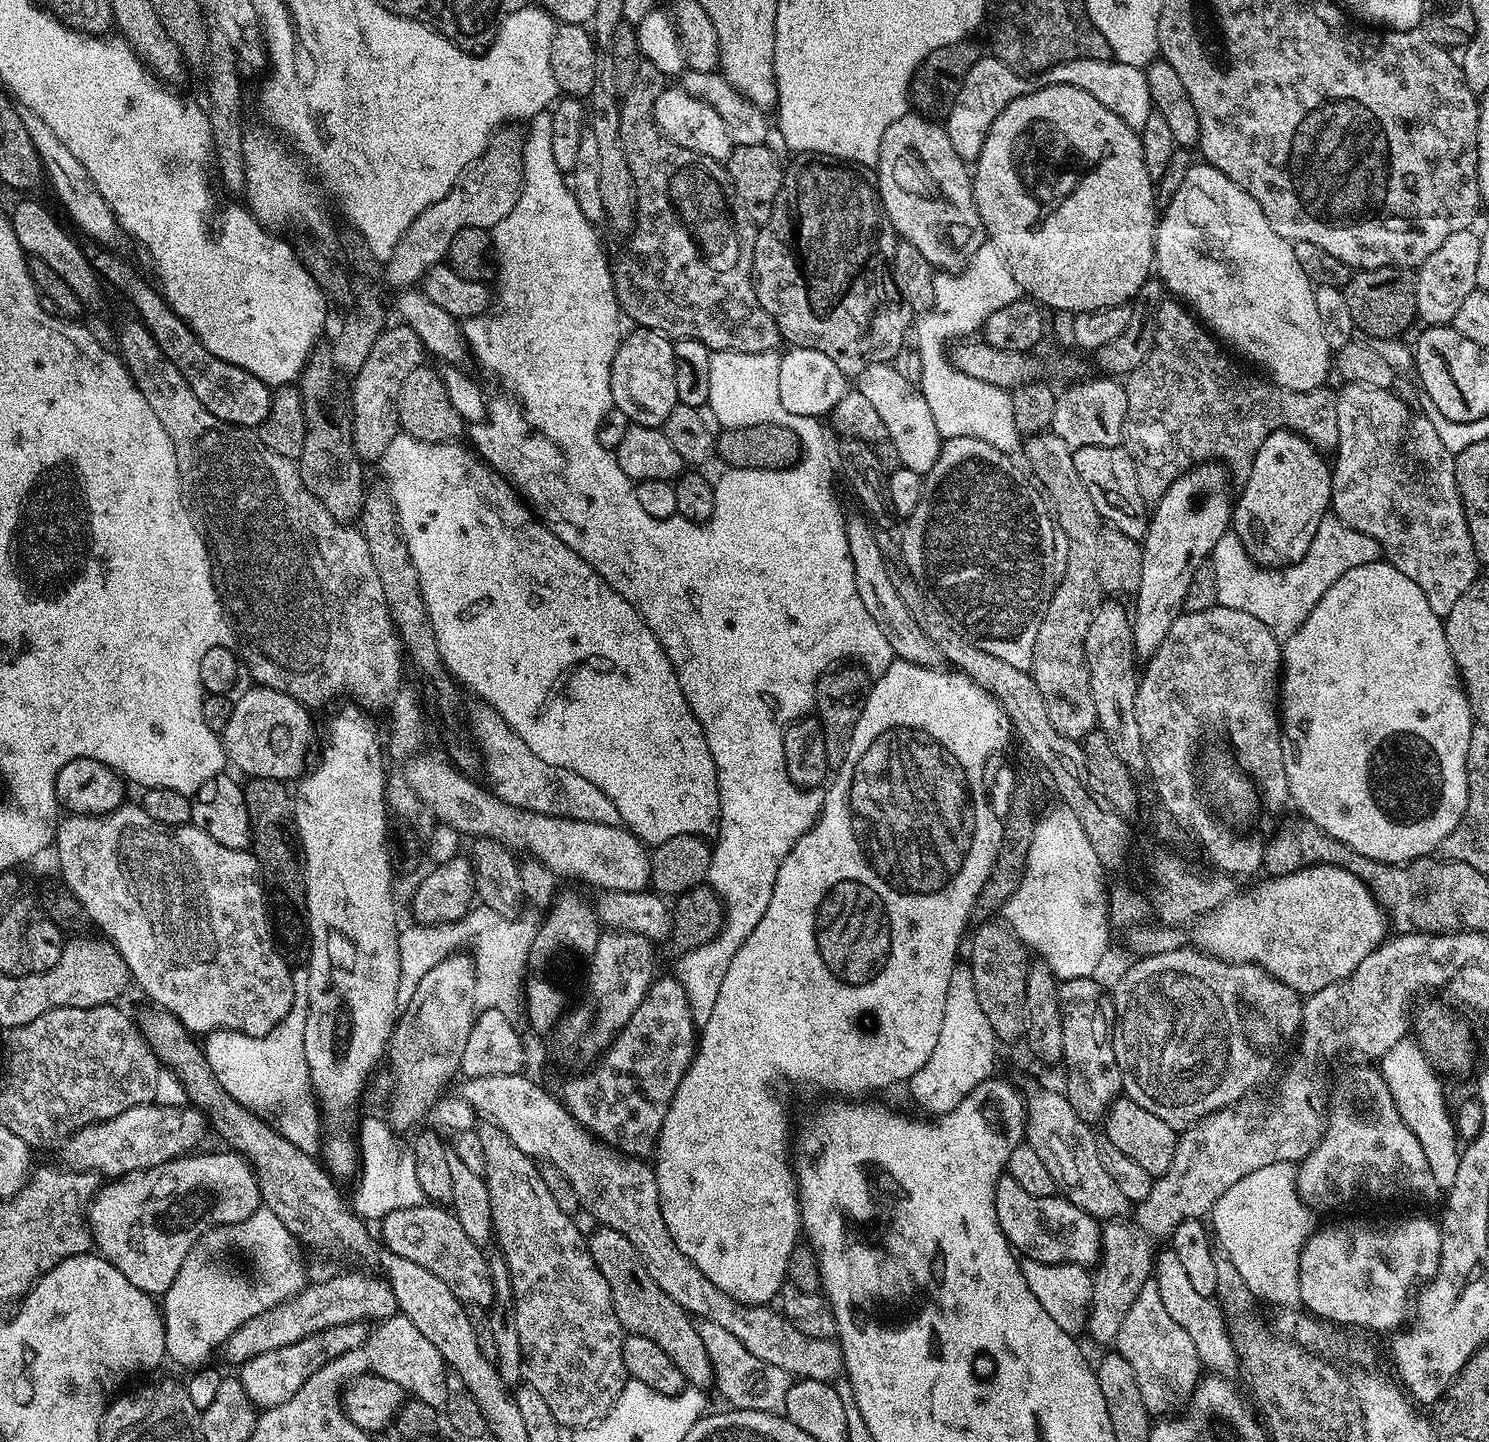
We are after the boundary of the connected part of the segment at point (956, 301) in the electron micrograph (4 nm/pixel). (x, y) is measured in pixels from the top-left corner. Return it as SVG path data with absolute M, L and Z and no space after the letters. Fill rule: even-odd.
M986 242L978 249L968 262L968 267L953 274L943 270L934 275L934 300L930 314L917 319L914 324L914 347L923 353L922 372L918 387L926 402L929 403L930 413L933 414L934 424L937 426L938 434L944 440L962 438L964 432L964 375L962 376L940 376L940 360L937 360L935 351L946 346L959 332L964 334L976 334L983 329L986 318L994 314L994 310L1002 310L1002 306L1010 306L1010 302L1021 299L1022 293L1018 282L1014 282L1014 274L1010 274L1010 266L1002 258L1002 254L990 242Z

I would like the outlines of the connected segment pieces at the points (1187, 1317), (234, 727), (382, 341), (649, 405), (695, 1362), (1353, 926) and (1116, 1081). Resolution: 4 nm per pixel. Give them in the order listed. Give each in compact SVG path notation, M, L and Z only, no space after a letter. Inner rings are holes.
M1165 1250L1155 1253L1154 1282L1158 1286L1162 1306L1166 1306L1166 1314L1170 1314L1170 1318L1174 1318L1174 1322L1178 1322L1178 1326L1182 1326L1186 1334L1190 1334L1190 1342L1194 1342L1194 1350L1198 1350L1201 1365L1218 1374L1228 1374L1232 1367L1235 1369L1238 1361L1225 1314L1220 1311L1220 1305L1215 1299L1198 1294L1198 1290L1194 1290L1176 1252Z
M251 687L240 697L235 697L230 718L222 729L227 763L231 767L233 764L237 773L245 772L243 775L248 778L257 776L285 782L292 782L292 779L295 781L305 771L304 758L308 754L308 739L312 736L309 709L278 690Z
M407 326L400 328L385 327L374 342L366 362L357 368L352 389L352 437L354 450L361 461L379 461L381 454L390 446L390 442L401 431L398 418L398 394L402 394L402 382L413 370L418 370L425 363L426 349L423 342Z
M654 328L632 331L636 332L621 339L610 366L612 402L632 424L660 428L678 403L678 386L674 386L676 350L673 341Z
M600 1226L597 1229L593 1236L587 1237L588 1249L596 1268L602 1270L602 1278L606 1278L610 1286L614 1314L618 1314L618 1322L625 1333L650 1338L658 1346L662 1346L666 1354L670 1354L674 1366L682 1370L685 1381L691 1387L711 1389L714 1381L710 1358L706 1354L706 1346L702 1346L702 1338L698 1338L693 1317L689 1316L685 1308L678 1306L678 1302L674 1302L674 1298L670 1298L670 1294L666 1294L666 1290L658 1286L658 1282L654 1282L648 1265L626 1237L613 1228Z
M1314 864L1300 868L1297 872L1288 872L1284 876L1264 878L1264 881L1257 886L1256 892L1250 893L1249 896L1234 894L1222 907L1217 908L1207 917L1206 923L1208 925L1204 928L1202 948L1208 955L1217 956L1220 960L1230 960L1234 964L1257 964L1260 968L1265 968L1274 978L1278 978L1280 983L1290 986L1301 994L1317 992L1322 990L1322 986L1330 986L1334 982L1346 978L1354 970L1358 970L1358 962L1362 962L1362 958L1366 958L1366 954L1373 952L1386 939L1386 933L1384 933L1386 917L1380 909L1379 902L1370 894L1370 890L1357 876L1350 874L1350 870L1342 870L1338 866L1329 864Z
M1091 976L1066 980L1060 984L1060 1013L1062 1014L1062 1042L1064 1055L1062 1064L1068 1067L1068 1088L1066 1095L1074 1114L1087 1124L1096 1126L1107 1117L1112 1103L1121 1095L1124 1083L1114 1054L1114 1030L1116 1029L1116 1008L1112 1004L1109 989L1099 984L1099 979Z

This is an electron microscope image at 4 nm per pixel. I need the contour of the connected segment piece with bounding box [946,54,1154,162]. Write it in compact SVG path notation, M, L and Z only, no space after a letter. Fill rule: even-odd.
M984 54L973 62L968 73L961 82L956 97L947 109L948 120L946 127L950 146L964 159L965 162L974 162L982 150L982 142L986 140L986 134L994 118L1006 108L1006 106L1019 96L1034 88L1045 88L1051 84L1065 84L1066 86L1078 86L1078 90L1086 90L1106 106L1106 110L1118 114L1126 126L1139 129L1146 126L1146 118L1154 111L1150 98L1150 86L1146 86L1144 77L1145 69L1126 66L1126 62L1118 62L1115 58L1099 60L1098 58L1078 58L1074 62L1062 62L1058 66L1050 66L1041 72L1031 75L1016 72L1010 66L1006 66L1001 60L991 54Z

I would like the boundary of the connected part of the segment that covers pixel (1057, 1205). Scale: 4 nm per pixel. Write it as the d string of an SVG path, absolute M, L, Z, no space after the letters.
M1007 1174L996 1184L994 1206L1004 1237L1021 1257L1047 1264L1092 1266L1100 1259L1101 1225L1086 1210L1057 1194L1034 1198Z

